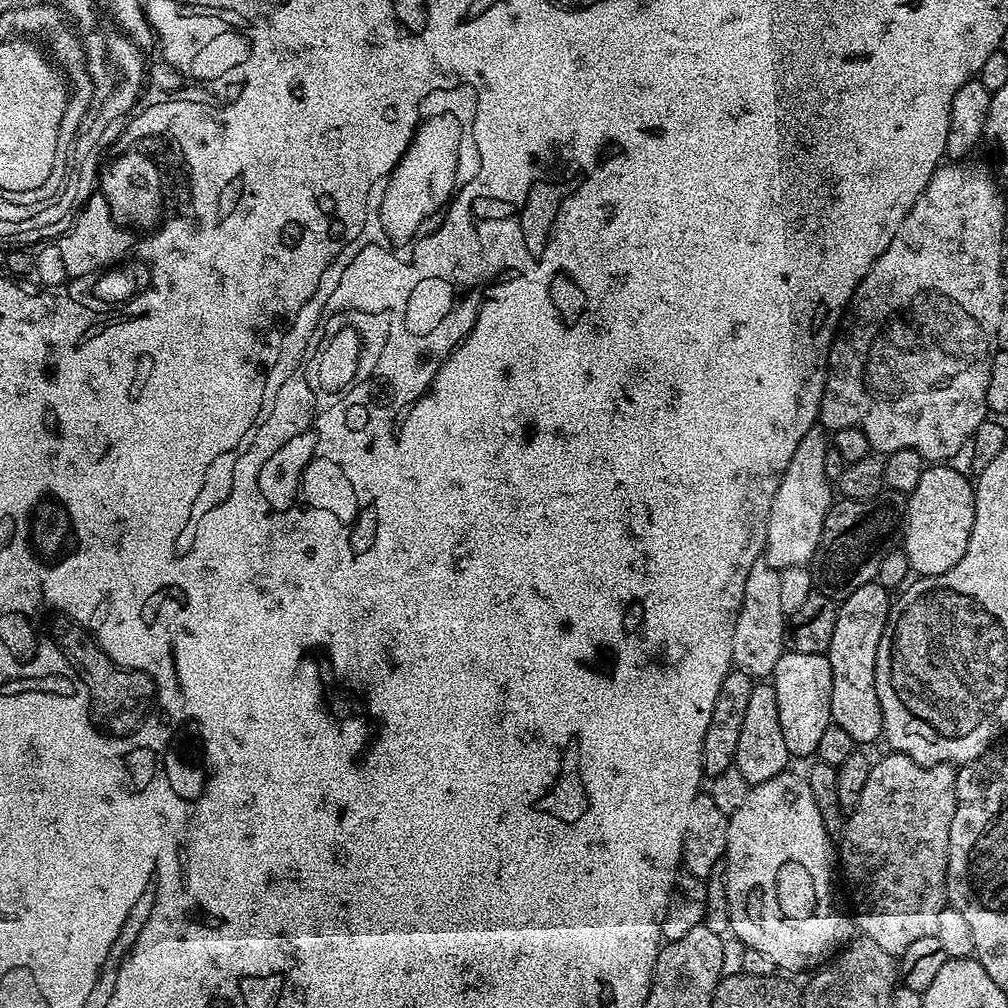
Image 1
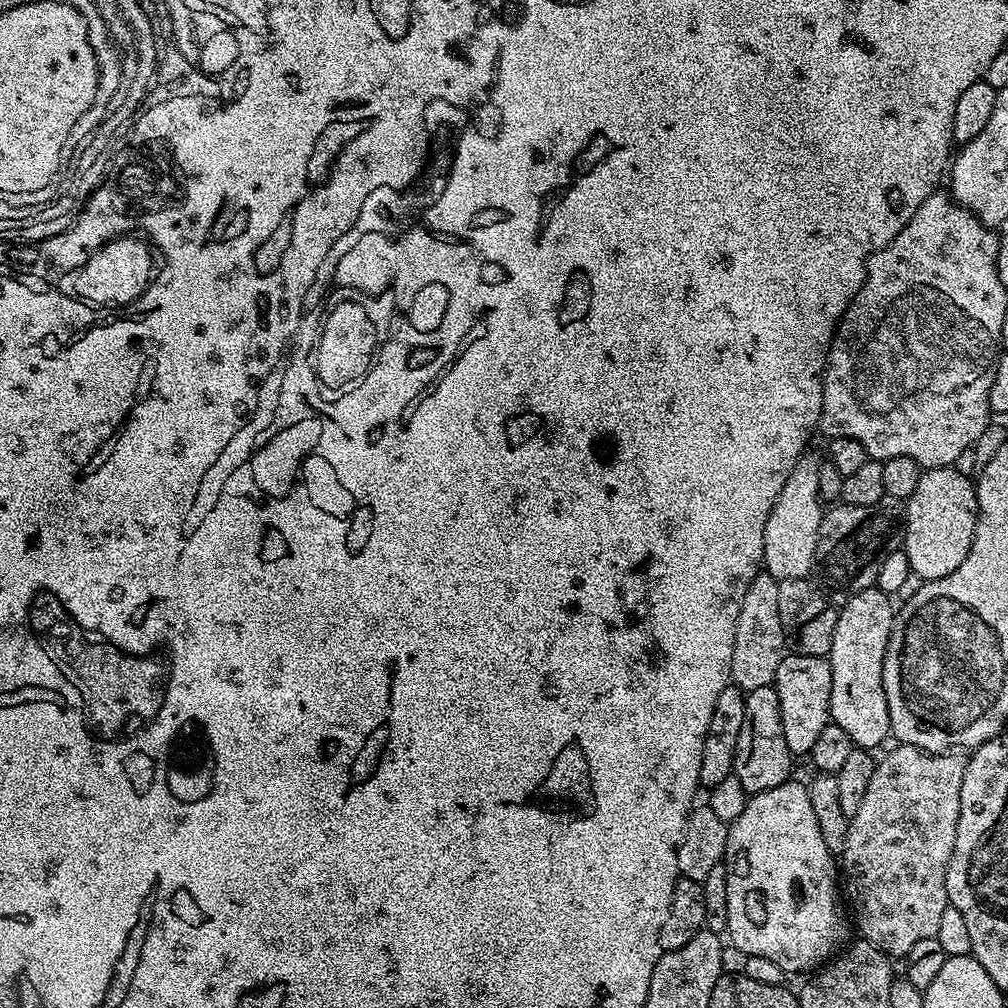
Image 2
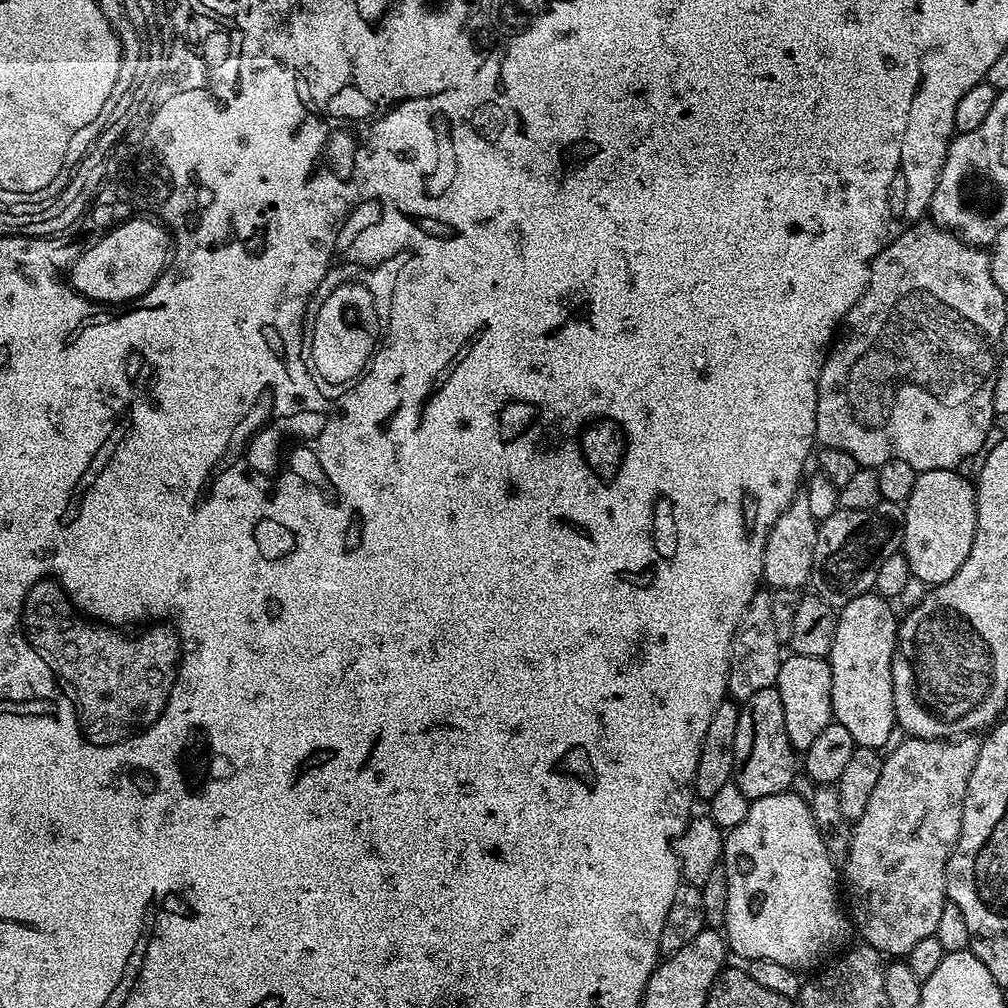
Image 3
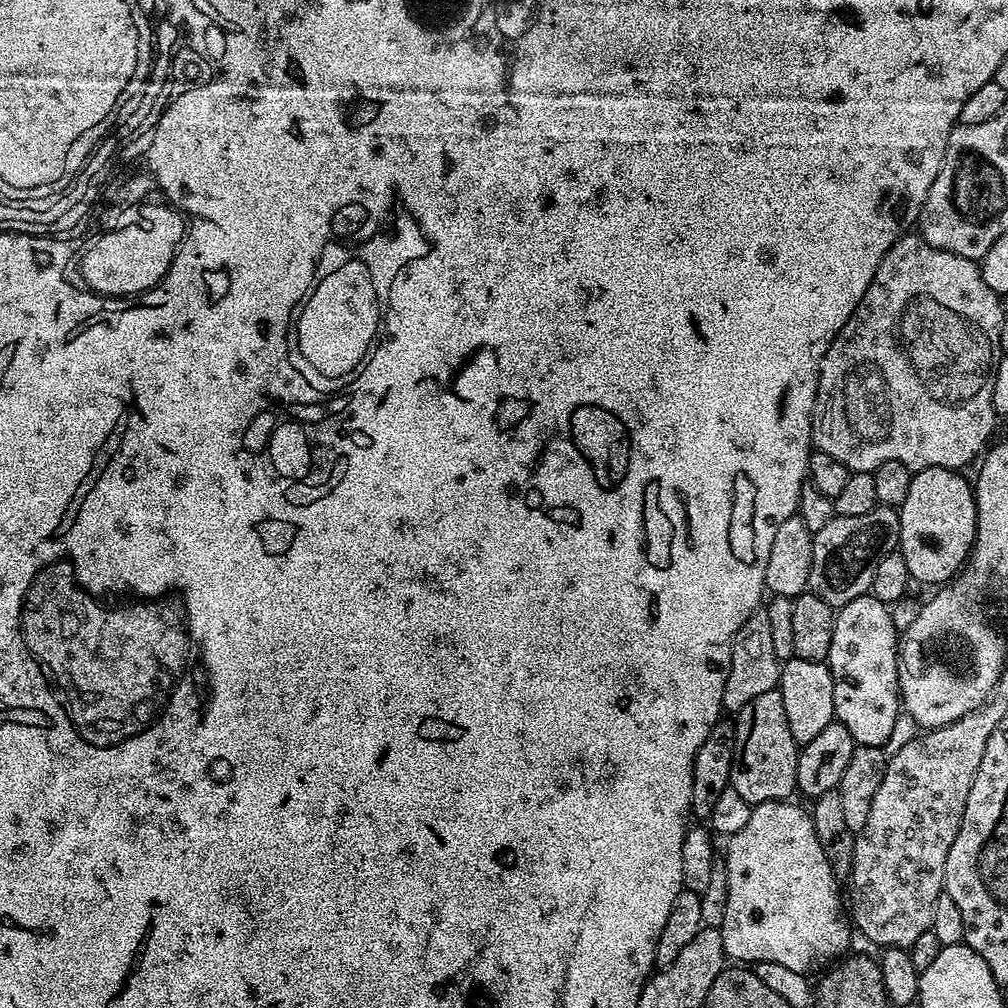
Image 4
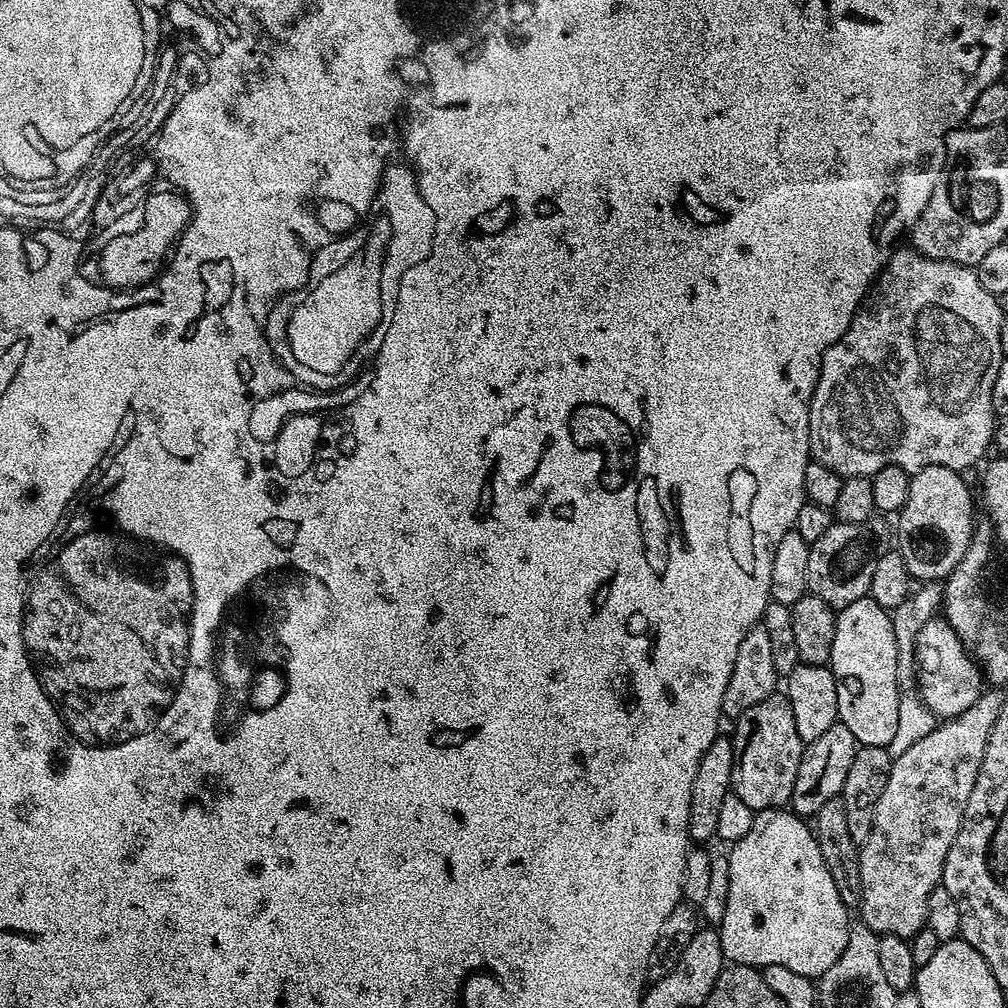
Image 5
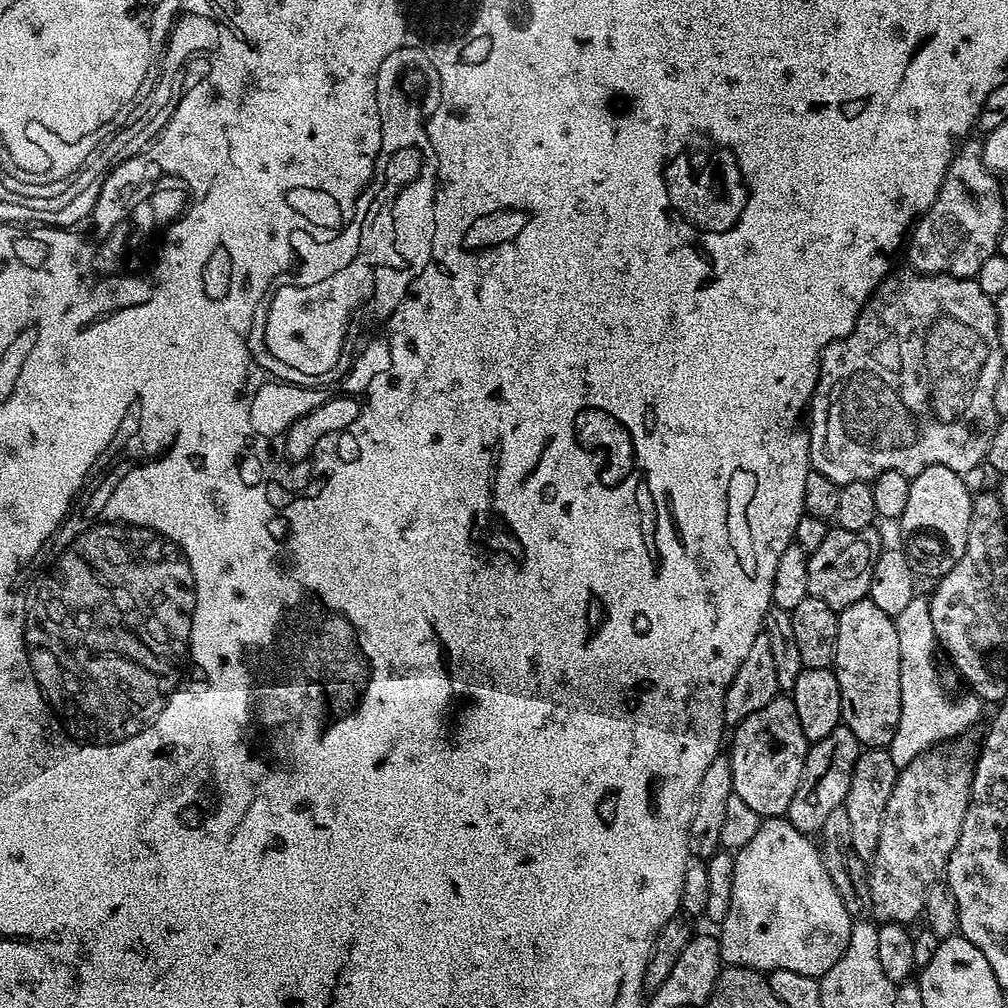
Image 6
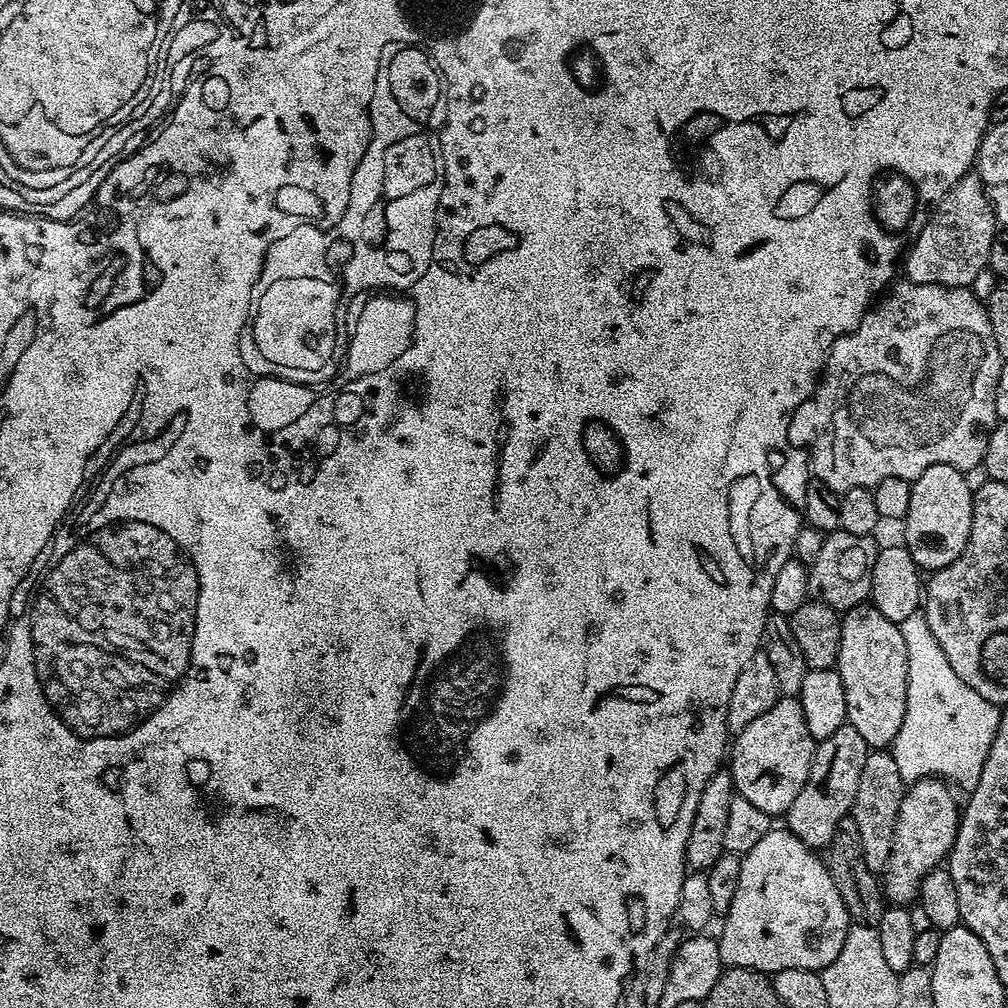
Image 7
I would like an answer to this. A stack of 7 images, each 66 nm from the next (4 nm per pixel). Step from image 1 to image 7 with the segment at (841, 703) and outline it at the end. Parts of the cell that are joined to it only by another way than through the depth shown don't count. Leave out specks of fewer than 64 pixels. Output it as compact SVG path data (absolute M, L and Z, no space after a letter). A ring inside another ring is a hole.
M870 602L854 606L843 613L840 621L842 638L840 639L840 653L836 659L836 668L842 678L842 686L846 690L846 714L848 723L866 738L869 749L887 749L902 730L902 718L906 714L906 641L902 638L899 624L890 622L882 610L878 610Z

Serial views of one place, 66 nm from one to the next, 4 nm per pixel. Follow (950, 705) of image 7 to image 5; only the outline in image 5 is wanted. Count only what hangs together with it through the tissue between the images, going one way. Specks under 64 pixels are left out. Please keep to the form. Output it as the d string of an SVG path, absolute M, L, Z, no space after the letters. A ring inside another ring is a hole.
M938 580L923 581L915 590L909 592L906 602L902 606L891 609L892 625L894 626L894 642L898 646L898 666L896 677L900 683L900 701L898 702L898 730L894 738L888 743L888 752L892 757L906 754L918 738L924 738L930 734L934 727L934 717L931 710L925 706L914 688L914 677L916 676L916 635L918 630L927 620L933 619L941 611L944 603L944 585ZM920 588L920 589L919 589ZM912 688L912 692L910 691Z

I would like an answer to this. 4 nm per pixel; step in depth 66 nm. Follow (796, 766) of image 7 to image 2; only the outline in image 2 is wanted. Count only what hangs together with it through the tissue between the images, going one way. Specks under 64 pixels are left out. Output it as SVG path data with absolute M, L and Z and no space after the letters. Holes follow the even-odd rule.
M767 684L747 693L744 701L746 714L742 718L742 730L738 733L733 773L750 794L774 790L774 786L782 786L793 775L792 763L794 763L792 751L786 746L786 734L782 734L782 714L778 694L772 684Z

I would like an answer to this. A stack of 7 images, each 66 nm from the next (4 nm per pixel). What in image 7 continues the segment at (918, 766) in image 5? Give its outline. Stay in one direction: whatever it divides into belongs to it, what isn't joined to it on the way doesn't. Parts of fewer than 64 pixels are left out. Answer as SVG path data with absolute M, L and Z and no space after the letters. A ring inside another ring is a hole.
M939 778L914 780L907 785L894 822L894 842L882 873L885 901L892 906L908 906L919 897L920 883L926 874L947 861L960 825L961 809L956 808L957 793Z

